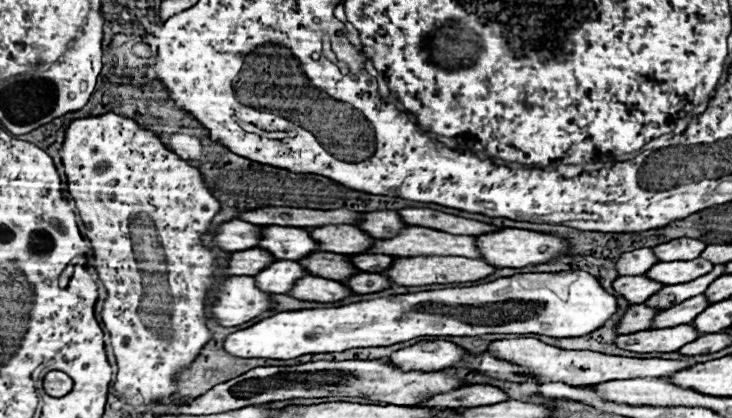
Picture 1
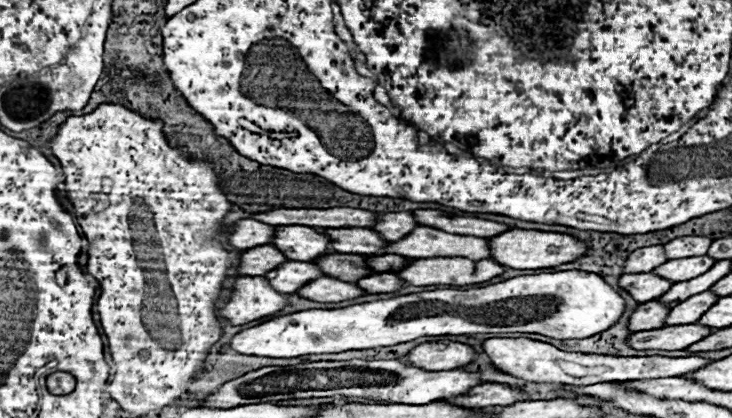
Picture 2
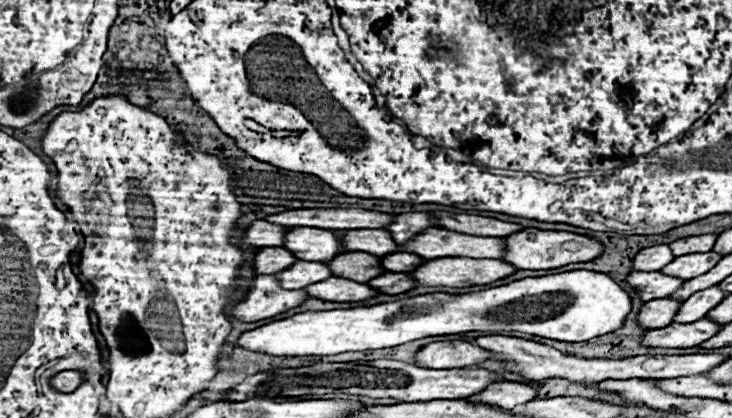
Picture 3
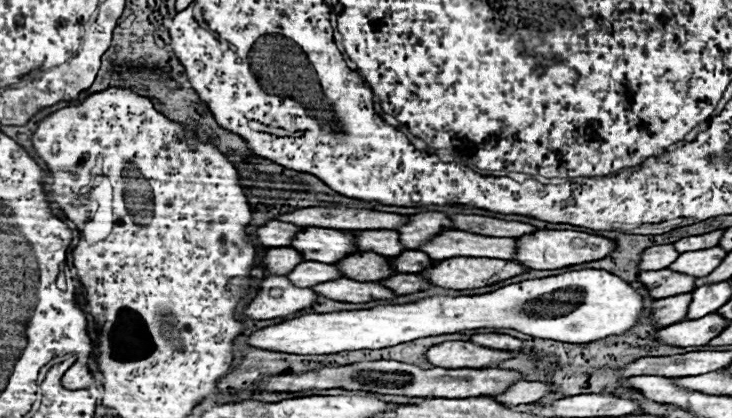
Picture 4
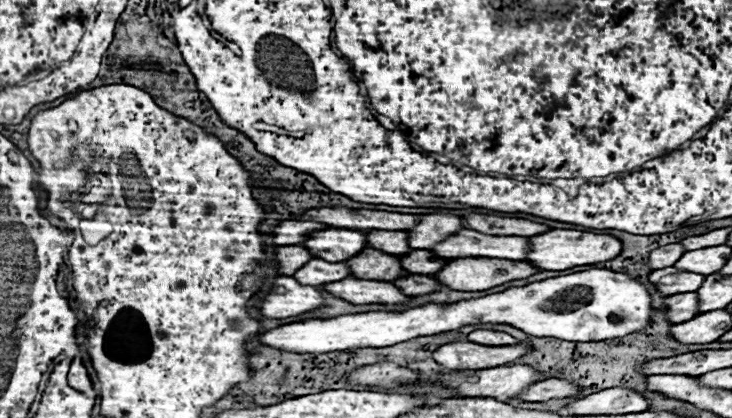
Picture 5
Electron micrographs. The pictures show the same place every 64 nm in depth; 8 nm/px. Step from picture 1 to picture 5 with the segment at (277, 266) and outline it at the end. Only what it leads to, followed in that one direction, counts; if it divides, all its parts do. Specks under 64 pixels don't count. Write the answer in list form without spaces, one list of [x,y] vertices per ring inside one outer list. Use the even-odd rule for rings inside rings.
[[[310,260],[306,266],[302,266],[294,278],[300,284],[312,284],[312,286],[322,286],[328,282],[338,282],[342,278],[350,278],[352,272],[346,262],[342,264],[330,264],[324,260]]]

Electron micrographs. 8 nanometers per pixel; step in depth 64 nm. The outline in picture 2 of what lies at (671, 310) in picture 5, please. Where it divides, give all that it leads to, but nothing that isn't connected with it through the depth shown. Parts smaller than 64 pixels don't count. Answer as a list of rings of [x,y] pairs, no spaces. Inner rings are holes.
[[[658,300],[644,302],[630,316],[630,330],[632,332],[642,332],[642,330],[662,328],[668,314],[670,314],[670,306],[666,306],[666,304],[658,302]]]

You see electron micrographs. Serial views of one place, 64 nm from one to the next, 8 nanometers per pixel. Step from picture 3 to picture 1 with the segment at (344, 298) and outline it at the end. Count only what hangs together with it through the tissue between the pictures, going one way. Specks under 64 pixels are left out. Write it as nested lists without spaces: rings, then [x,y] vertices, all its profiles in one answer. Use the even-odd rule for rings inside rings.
[[[304,276],[294,284],[290,296],[306,302],[338,302],[354,292],[346,288],[342,282],[320,278],[320,276]]]

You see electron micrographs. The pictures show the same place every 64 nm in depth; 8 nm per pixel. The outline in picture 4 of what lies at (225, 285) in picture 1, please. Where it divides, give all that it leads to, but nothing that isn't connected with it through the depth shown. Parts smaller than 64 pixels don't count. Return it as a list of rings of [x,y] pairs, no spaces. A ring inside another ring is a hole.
[[[268,276],[264,278],[256,298],[244,308],[244,314],[252,320],[284,318],[314,306],[316,298],[318,294],[312,288],[298,288],[286,276]]]

